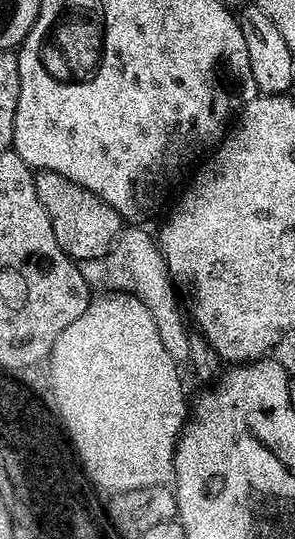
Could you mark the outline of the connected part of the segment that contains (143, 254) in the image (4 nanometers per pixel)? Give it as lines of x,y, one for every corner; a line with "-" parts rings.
138,227
127,228
121,232
108,253
100,258
83,260
79,268
83,279
93,290
138,297
154,317
155,324
158,325
158,335
166,348
166,353
169,353
171,359
178,365
189,364
190,331
184,325
168,263
153,236
151,238
144,229

